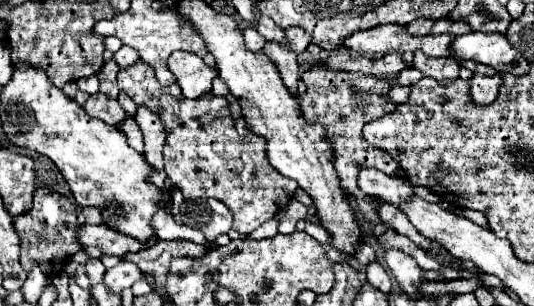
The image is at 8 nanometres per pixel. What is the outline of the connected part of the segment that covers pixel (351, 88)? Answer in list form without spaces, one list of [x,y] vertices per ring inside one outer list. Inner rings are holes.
[[[315,62],[307,72],[303,72],[301,80],[307,86],[307,92],[299,96],[303,116],[307,120],[321,122],[329,130],[329,142],[335,148],[335,170],[341,178],[343,190],[355,196],[355,200],[359,204],[359,212],[367,220],[379,222],[379,214],[373,210],[375,206],[371,206],[377,202],[377,198],[367,196],[357,188],[357,174],[361,168],[371,166],[389,176],[395,176],[397,170],[401,168],[385,150],[369,146],[361,134],[361,130],[367,122],[373,122],[377,118],[383,118],[385,114],[391,114],[393,106],[397,106],[387,94],[387,90],[389,90],[387,80],[381,80],[375,76],[365,76],[365,74],[337,74],[335,70],[325,70],[325,66],[321,66],[321,62]]]

